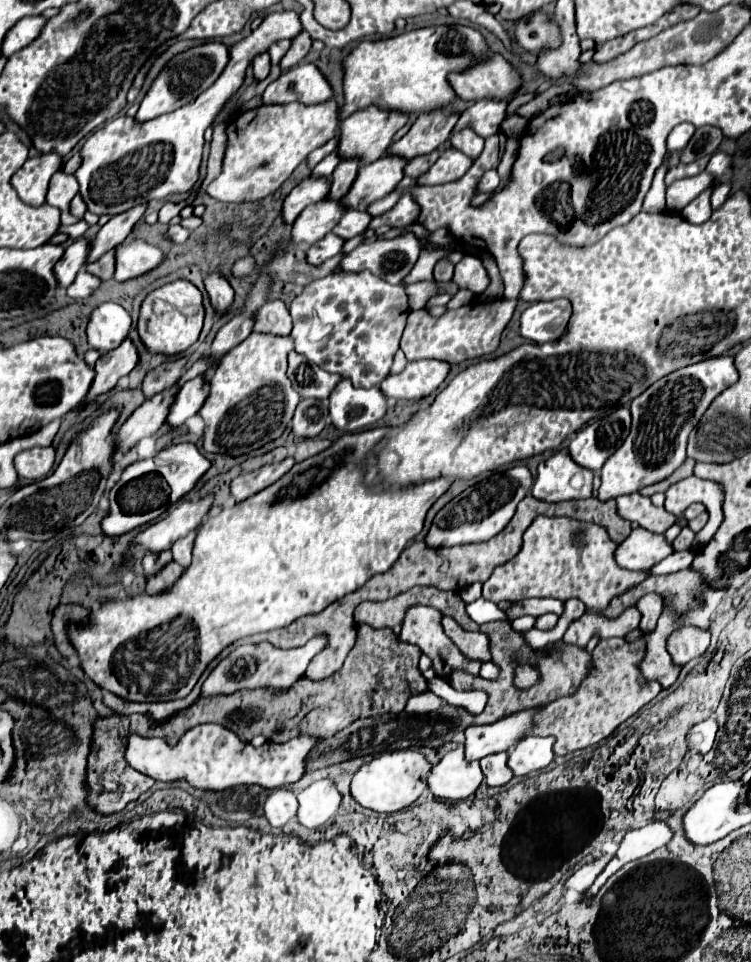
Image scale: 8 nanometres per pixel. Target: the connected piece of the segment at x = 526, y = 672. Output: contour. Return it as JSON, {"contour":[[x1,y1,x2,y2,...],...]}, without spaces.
{"contour":[[520,667,518,669,518,673,516,673,516,685,520,689,526,689,526,687,534,685,536,681,538,681,538,673,534,669,530,669,530,667]]}

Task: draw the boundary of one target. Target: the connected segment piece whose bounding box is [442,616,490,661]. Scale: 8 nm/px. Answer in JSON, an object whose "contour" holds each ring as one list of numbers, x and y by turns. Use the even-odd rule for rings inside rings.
{"contour":[[444,616,444,619,442,619,442,627,444,627,444,633,452,639,466,657,474,660,490,661,490,645,488,645,488,637,484,633,466,631,448,616]]}

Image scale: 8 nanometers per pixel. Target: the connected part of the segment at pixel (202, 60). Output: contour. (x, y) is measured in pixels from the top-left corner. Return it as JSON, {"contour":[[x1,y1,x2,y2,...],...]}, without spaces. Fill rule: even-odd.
{"contour":[[220,41,200,43,200,45,194,45,194,47,178,53,178,55,174,55,162,67,162,71,158,73,158,77,152,81,150,89,146,91,146,95,144,95,144,99,140,103,140,109,136,113,138,121,154,119,158,115,170,113,170,111,190,103,192,99,198,97,198,93,206,91,220,77,226,63,228,63,228,47,224,43,220,43]]}

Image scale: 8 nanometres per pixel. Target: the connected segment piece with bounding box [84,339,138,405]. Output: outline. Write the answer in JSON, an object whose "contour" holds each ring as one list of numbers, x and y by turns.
{"contour":[[126,339,118,349,112,349,110,353,102,355,96,361,96,377,92,381,88,397,84,399,84,405,92,403,102,393,108,393,110,389,114,389,118,379,128,375,134,369,136,361,138,361,138,353,130,339]]}

